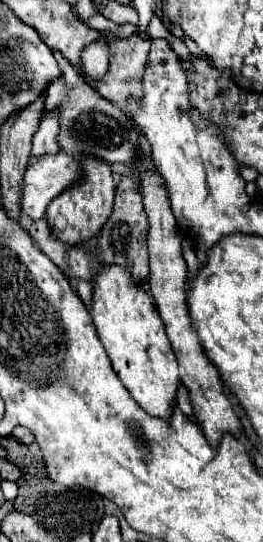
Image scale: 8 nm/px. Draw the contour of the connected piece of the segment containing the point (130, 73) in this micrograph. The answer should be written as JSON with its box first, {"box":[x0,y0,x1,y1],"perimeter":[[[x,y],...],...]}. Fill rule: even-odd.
{"box":[96,34,150,118],"perimeter":[[[134,34],[128,40],[118,40],[112,42],[112,66],[108,66],[108,74],[104,74],[104,78],[100,78],[100,82],[96,82],[96,88],[100,92],[102,98],[108,98],[114,106],[118,106],[126,116],[132,118],[132,114],[128,114],[128,100],[132,98],[140,98],[140,74],[144,72],[144,62],[148,58],[148,50],[150,50],[150,42],[140,38],[140,34]]]}

